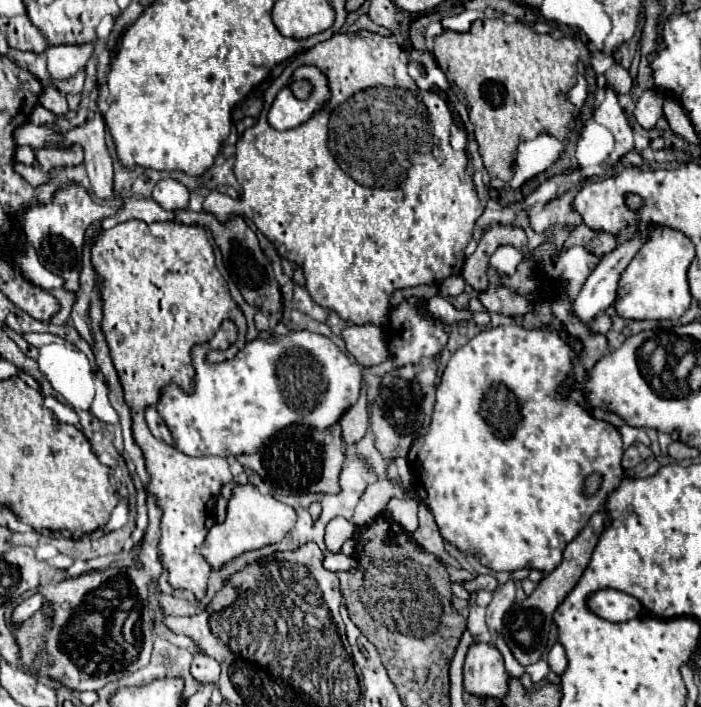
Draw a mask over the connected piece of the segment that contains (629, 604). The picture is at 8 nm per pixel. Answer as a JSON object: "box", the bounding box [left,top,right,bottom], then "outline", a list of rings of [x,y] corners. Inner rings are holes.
{"box":[588,588,642,622],"outline":[[[604,588],[604,590],[592,592],[588,596],[588,608],[604,620],[626,622],[640,614],[642,604],[626,592],[618,592],[614,588]]]}

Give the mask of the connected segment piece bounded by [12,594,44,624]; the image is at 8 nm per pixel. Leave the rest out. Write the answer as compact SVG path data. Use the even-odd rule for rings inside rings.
M34 594L32 598L28 598L28 600L24 600L22 604L18 604L16 606L16 610L14 610L14 616L12 616L12 622L22 622L22 620L26 620L26 618L30 618L40 606L42 606L42 602L44 602L44 598L40 596L40 594Z

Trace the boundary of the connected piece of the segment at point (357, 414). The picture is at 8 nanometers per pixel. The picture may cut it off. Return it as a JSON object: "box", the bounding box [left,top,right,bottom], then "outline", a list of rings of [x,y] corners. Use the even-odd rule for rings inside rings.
{"box":[340,382,368,444],"outline":[[[362,382],[362,392],[360,398],[354,406],[350,406],[344,416],[340,418],[340,426],[342,426],[342,438],[344,442],[356,444],[368,430],[368,410],[366,410],[366,388],[368,384]]]}

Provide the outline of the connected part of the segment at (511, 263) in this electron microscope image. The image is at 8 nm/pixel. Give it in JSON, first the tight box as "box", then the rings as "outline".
{"box":[490,246,522,276],"outline":[[[500,246],[492,254],[490,264],[498,270],[500,276],[504,276],[504,274],[512,274],[516,270],[516,266],[520,264],[520,260],[522,260],[522,254],[514,246]]]}

